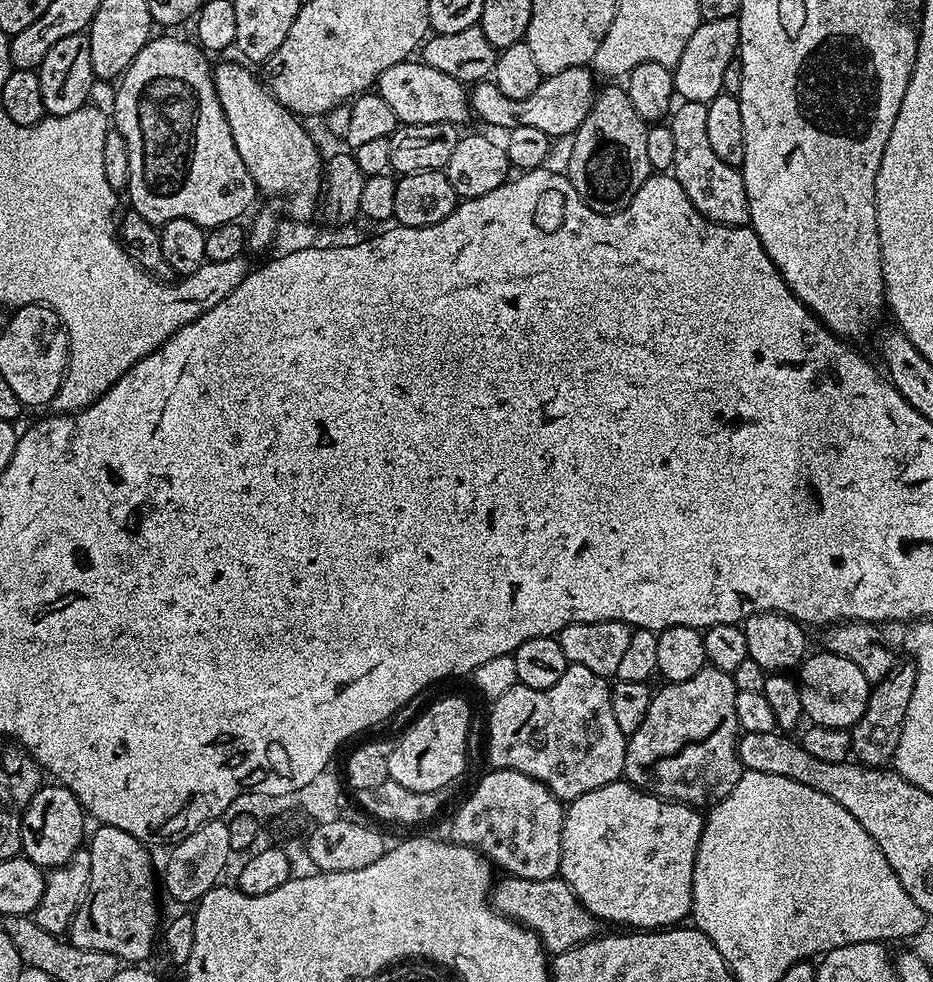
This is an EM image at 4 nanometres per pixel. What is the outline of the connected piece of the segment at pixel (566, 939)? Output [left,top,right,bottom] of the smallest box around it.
[490,875,597,953]

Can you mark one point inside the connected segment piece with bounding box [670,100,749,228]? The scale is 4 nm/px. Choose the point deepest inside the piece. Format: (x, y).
(717, 190)

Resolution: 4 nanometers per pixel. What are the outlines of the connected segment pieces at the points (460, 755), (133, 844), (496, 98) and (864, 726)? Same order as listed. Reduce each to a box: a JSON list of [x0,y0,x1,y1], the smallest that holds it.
[[388,696,472,792],[70,824,162,962],[470,67,598,138],[851,663,916,768]]

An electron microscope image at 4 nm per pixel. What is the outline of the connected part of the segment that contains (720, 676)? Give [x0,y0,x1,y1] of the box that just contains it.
[623,666,742,806]

